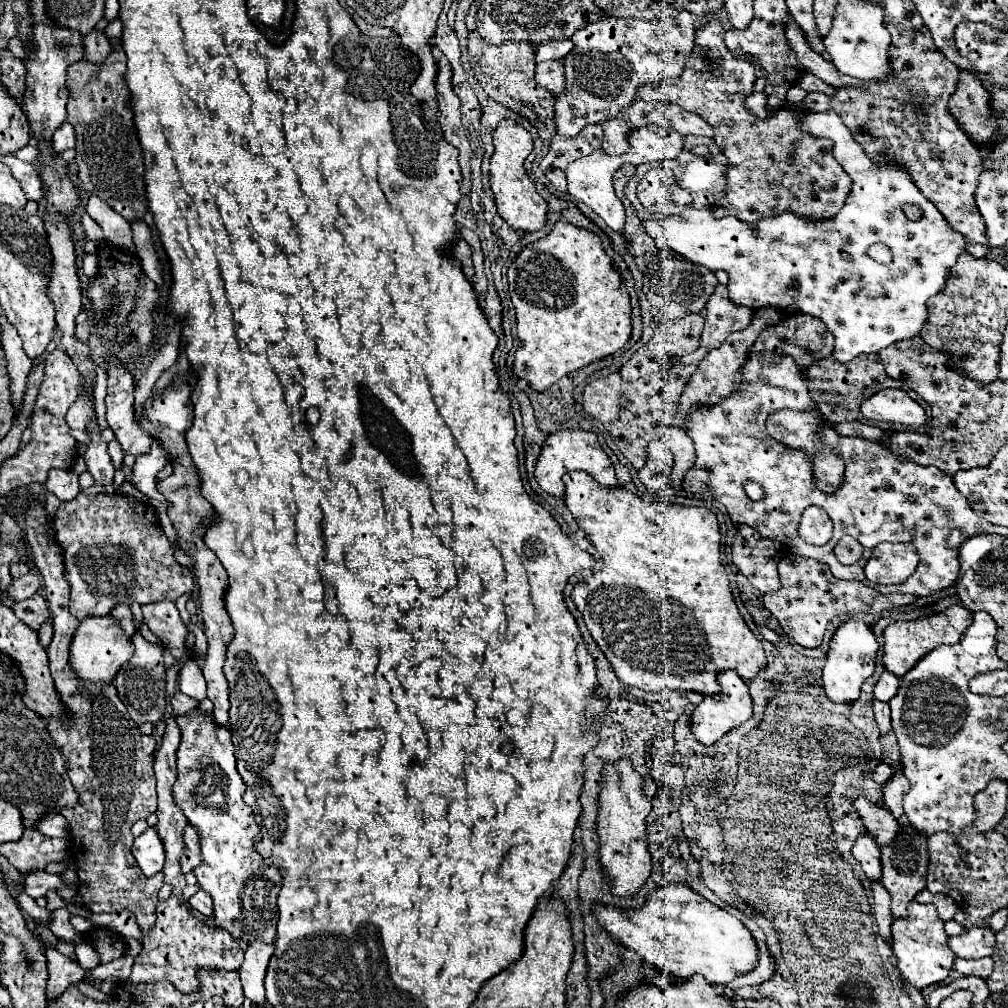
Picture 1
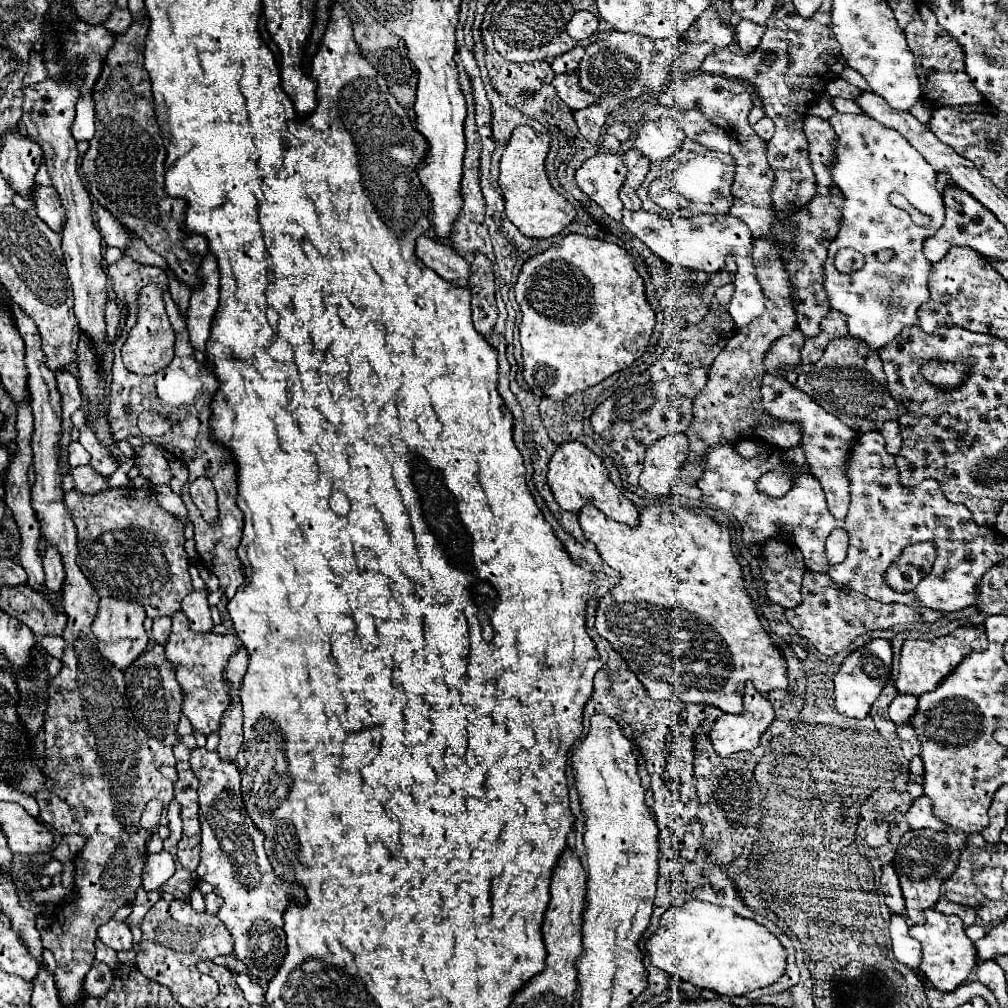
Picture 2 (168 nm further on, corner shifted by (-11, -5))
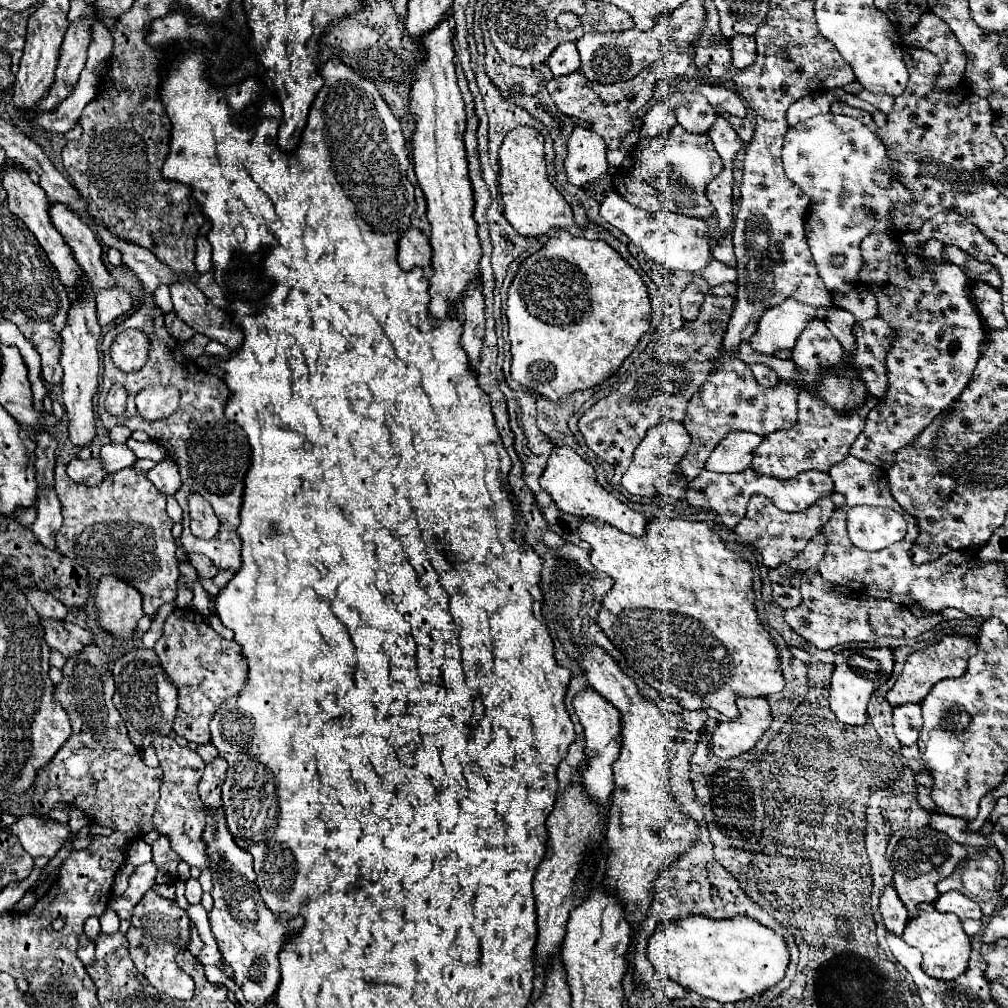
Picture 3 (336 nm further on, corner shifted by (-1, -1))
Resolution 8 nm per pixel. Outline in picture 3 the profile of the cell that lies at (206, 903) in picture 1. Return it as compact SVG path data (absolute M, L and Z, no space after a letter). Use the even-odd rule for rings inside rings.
M189 879L187 881L187 889L185 889L185 897L189 903L201 903L201 895L203 895L203 889L199 885L197 879Z

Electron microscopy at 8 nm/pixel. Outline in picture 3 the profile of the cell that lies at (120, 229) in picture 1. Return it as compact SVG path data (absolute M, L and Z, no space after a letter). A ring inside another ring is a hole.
M167 285L159 286L154 293L154 298L157 305L161 307L163 313L167 314L169 313L169 311L173 310L173 304L170 297L169 286Z

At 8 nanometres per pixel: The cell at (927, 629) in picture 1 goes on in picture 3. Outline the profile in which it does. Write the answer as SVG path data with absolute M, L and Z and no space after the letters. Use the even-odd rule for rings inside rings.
M943 635L939 643L927 647L923 651L915 651L907 657L903 673L897 677L893 689L887 691L887 701L893 707L903 705L903 703L921 703L937 681L947 679L947 677L961 677L967 669L967 661L969 661L969 657L973 657L973 653L977 653L977 643L973 641L973 637Z

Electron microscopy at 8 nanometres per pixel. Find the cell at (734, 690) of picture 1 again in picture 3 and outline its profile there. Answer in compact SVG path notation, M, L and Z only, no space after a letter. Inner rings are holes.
M737 699L737 707L741 717L733 721L721 721L713 731L711 749L717 757L729 759L743 751L755 747L755 743L763 737L763 733L771 725L771 711L767 699Z

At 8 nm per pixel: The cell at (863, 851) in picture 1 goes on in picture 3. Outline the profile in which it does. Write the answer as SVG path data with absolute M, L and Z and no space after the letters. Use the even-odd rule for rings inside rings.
M893 885L883 887L883 893L879 897L879 911L883 915L885 927L891 933L903 935L903 929L905 929L905 925L909 921L909 913L907 913L905 905L901 905L901 899L897 897L897 891L895 891Z

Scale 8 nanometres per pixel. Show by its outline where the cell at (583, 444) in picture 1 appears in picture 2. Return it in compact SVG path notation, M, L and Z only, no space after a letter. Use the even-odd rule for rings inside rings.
M579 441L563 443L557 447L555 455L549 461L547 481L549 481L549 487L555 495L555 501L565 511L579 513L587 503L593 503L607 517L611 517L623 525L629 525L629 527L639 525L639 511L635 509L635 505L621 491L617 491L617 487L611 483L609 471L605 469L603 461Z

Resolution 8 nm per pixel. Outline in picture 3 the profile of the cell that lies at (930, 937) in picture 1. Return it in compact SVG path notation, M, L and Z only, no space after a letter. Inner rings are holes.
M921 903L919 905L919 915L913 917L905 931L903 931L903 941L911 947L917 947L923 953L923 971L929 977L943 979L943 981L953 981L957 975L961 975L967 969L969 963L969 951L971 951L971 941L965 935L961 921L953 915L939 913L933 905Z

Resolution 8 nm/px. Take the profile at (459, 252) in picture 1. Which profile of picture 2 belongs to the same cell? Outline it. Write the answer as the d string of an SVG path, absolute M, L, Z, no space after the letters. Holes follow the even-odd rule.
M421 235L417 239L415 255L419 261L423 261L429 269L433 269L445 281L459 285L459 287L467 287L469 265L461 255L455 253L455 249L451 249L427 235Z

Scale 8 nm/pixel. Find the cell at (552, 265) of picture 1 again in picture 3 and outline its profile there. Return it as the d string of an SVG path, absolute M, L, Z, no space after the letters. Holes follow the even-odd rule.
M559 229L537 253L519 265L509 287L507 319L513 355L511 377L519 385L557 401L565 393L599 385L621 367L641 335L649 329L651 303L647 285L639 273L613 247L605 241L573 237L565 229Z

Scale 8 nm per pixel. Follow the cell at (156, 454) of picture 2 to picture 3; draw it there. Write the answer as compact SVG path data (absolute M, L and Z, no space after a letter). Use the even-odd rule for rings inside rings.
M163 459L161 463L157 463L153 469L145 473L145 477L149 477L149 481L165 495L173 495L181 487L177 465L171 459Z

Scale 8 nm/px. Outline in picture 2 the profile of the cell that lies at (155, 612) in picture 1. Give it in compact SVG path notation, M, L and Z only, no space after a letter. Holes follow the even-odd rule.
M177 611L173 617L173 629L169 643L165 645L165 655L167 659L177 667L177 681L183 689L183 715L191 721L191 727L195 733L201 735L211 735L219 731L221 717L223 713L231 707L231 685L225 679L225 667L227 661L233 653L237 653L239 647L243 647L237 635L215 635L213 631L209 633L195 633L189 627L189 619L185 617L183 611Z

